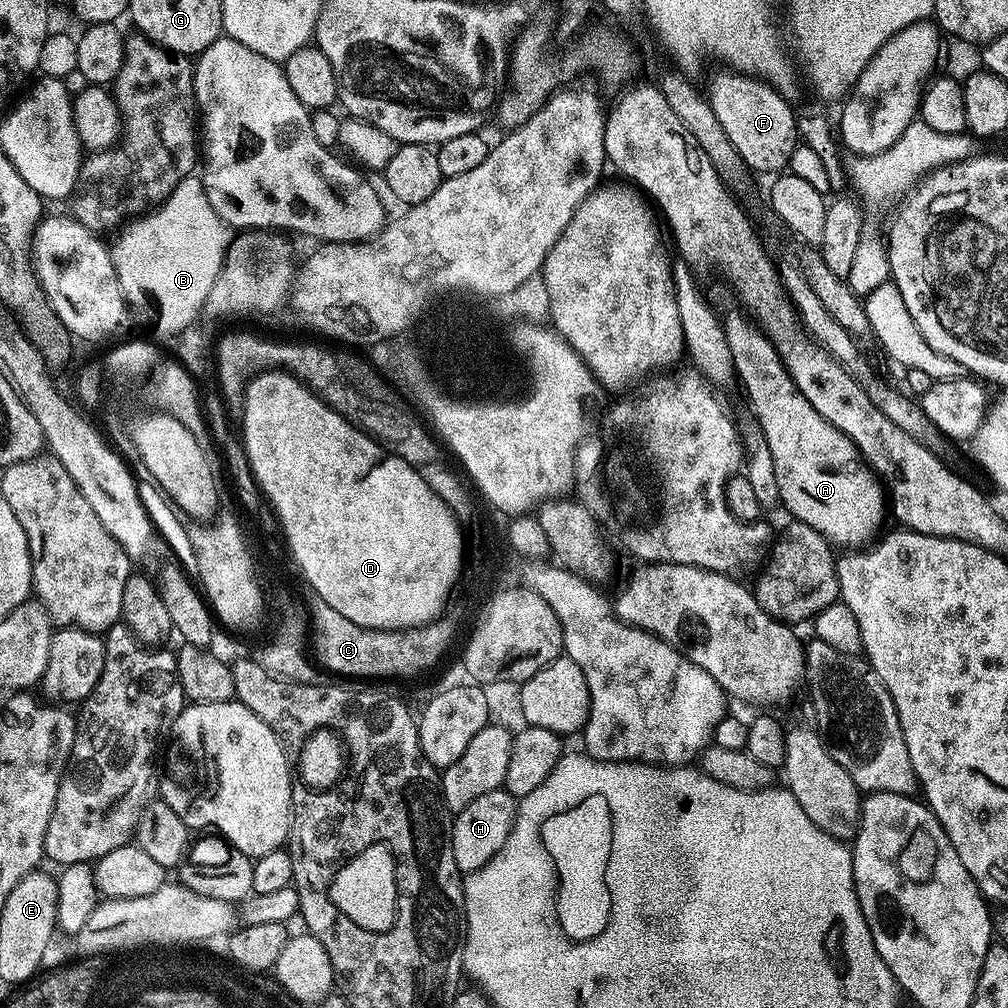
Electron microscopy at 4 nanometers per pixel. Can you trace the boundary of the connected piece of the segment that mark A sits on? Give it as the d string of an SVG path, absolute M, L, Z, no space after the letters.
M743 311L740 312L723 313L722 316L726 342L730 346L732 371L735 379L740 379L741 386L748 391L748 400L752 403L757 422L760 423L759 435L764 436L770 446L781 505L785 509L788 507L793 521L813 527L833 545L859 545L856 544L859 540L866 539L879 528L884 516L886 520L886 496L881 483L861 460L852 440L846 438L830 422L826 422L826 418L822 418L818 410L814 410L814 406L810 406L810 402L806 402L803 394L796 389L796 383L788 369L780 361L775 343L769 340L764 329L755 319L749 318Z

